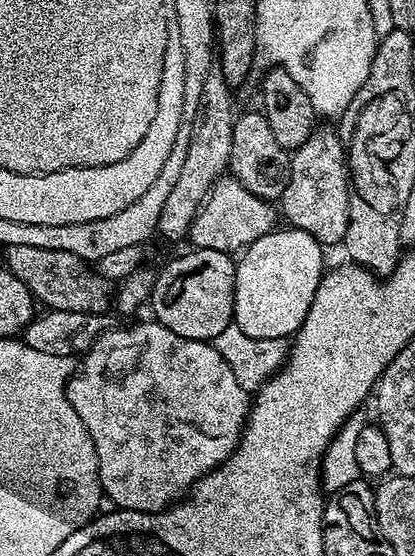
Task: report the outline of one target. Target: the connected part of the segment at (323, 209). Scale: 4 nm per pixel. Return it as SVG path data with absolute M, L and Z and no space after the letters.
M322 128L315 129L314 134L308 136L308 140L304 140L304 144L300 144L300 148L290 154L290 179L288 180L288 184L284 188L284 192L280 199L280 205L282 205L282 210L280 206L281 217L283 214L283 216L287 218L286 222L289 223L291 227L308 232L309 236L314 237L323 247L330 248L330 246L336 245L337 242L339 245L339 243L345 239L346 233L348 232L348 220L350 219L350 187L351 184L348 177L348 154L344 149L343 139L341 142L341 140L330 130L322 130Z

